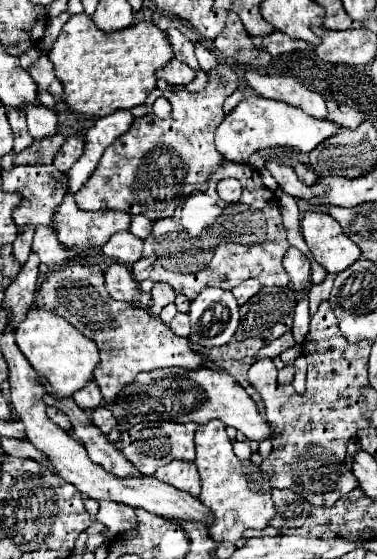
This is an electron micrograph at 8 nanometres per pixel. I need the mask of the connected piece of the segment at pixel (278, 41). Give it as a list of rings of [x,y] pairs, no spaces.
[[[274,31],[274,33],[270,33],[268,37],[256,37],[254,43],[256,43],[256,47],[268,51],[272,57],[278,57],[278,55],[282,55],[282,53],[290,53],[290,51],[306,49],[306,47],[308,47],[306,41],[292,39],[292,37],[288,37],[286,33],[280,33],[280,31]]]

